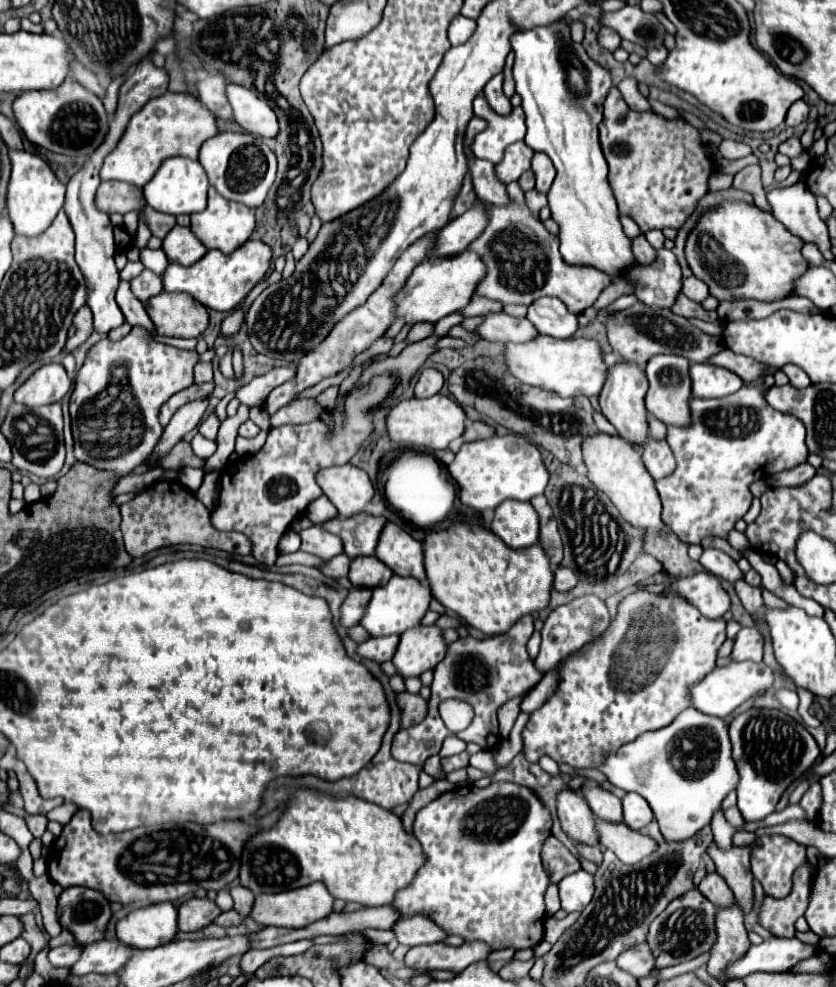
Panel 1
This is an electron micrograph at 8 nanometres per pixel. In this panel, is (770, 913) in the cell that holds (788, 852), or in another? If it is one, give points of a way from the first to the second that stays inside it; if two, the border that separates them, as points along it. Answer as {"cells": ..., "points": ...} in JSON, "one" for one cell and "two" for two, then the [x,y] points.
{"cells":"two","points":[[767,896],[773,897],[773,899],[788,897],[793,890],[794,876],[796,876],[800,868],[804,868],[808,864]]}

